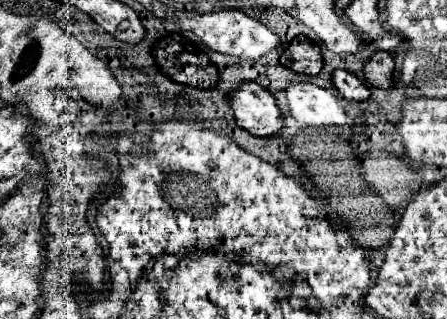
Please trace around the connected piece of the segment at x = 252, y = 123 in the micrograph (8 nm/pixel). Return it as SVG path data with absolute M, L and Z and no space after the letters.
M242 83L238 91L230 93L230 105L238 127L252 135L272 137L282 129L282 113L274 95L258 83Z

